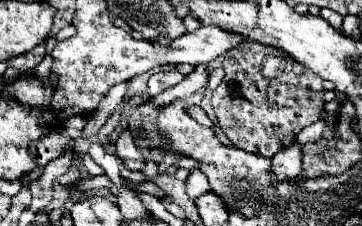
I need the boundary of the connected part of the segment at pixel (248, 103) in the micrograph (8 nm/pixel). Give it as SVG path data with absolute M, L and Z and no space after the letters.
M246 39L240 47L226 53L222 65L226 75L212 91L212 107L218 125L234 147L272 157L282 147L288 147L306 125L312 125L322 117L322 79L314 75L314 71L298 65L284 51Z

